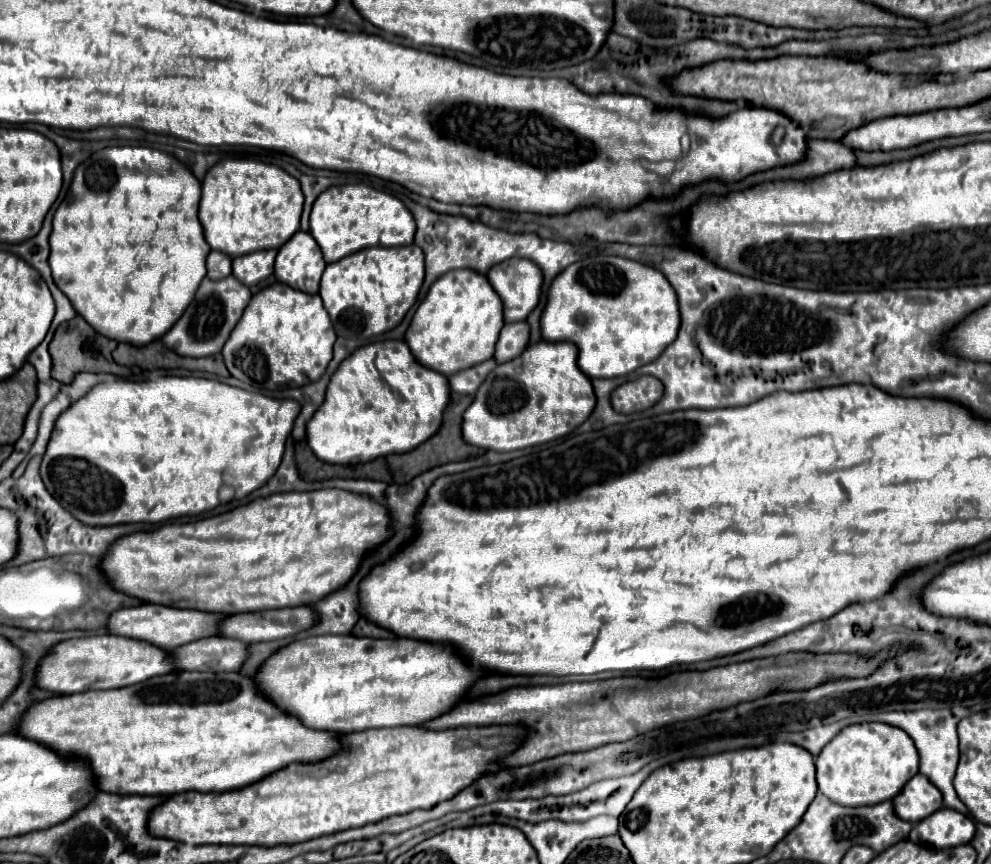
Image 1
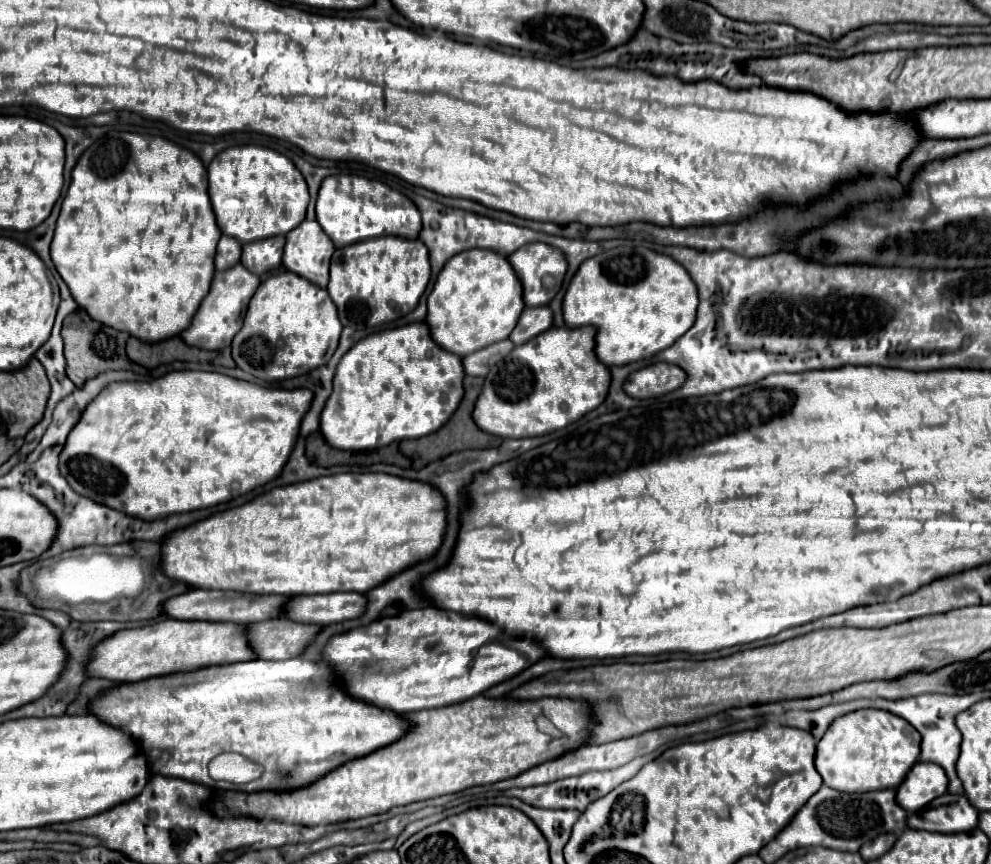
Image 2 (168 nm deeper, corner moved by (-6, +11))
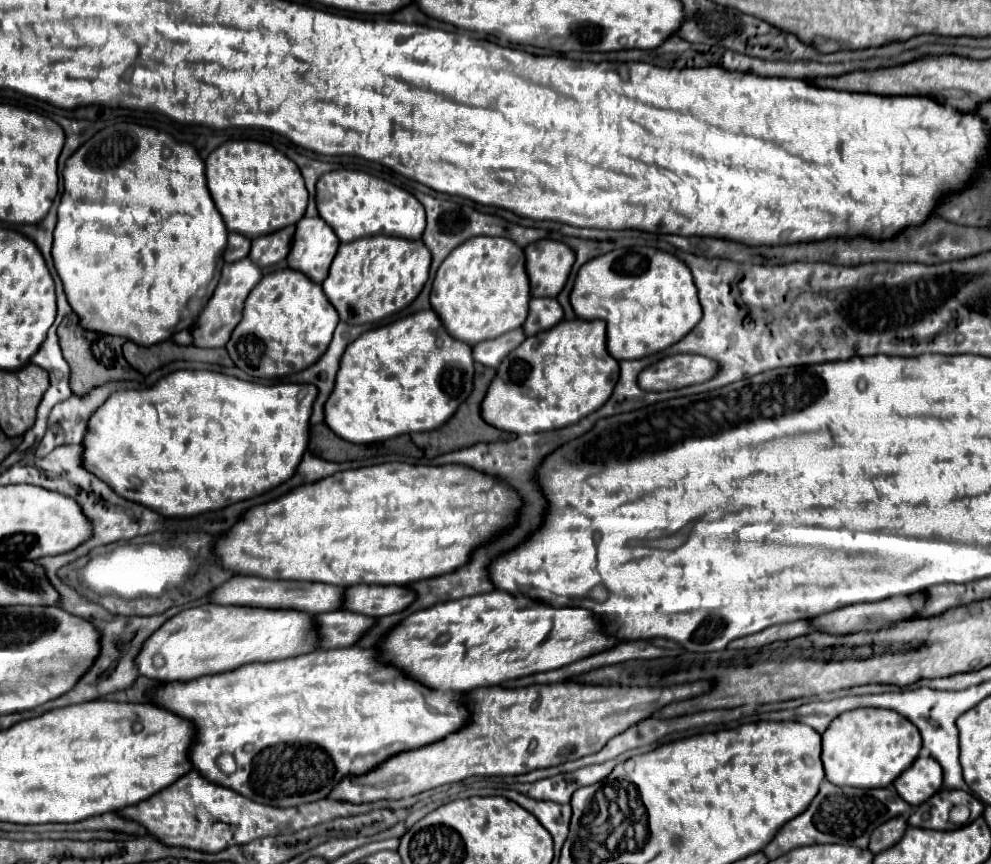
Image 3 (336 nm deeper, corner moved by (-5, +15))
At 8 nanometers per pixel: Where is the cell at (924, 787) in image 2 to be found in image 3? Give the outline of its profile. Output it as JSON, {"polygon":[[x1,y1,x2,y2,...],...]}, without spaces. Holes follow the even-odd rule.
{"polygon":[[917,757,915,763,893,783,909,805,921,805,941,789,943,771,933,757]]}

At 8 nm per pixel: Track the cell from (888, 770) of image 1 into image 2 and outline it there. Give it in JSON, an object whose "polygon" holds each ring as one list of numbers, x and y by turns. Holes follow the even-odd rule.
{"polygon":[[860,709,838,717,816,747,816,769,824,785,844,793,898,787,920,755,920,733,902,717,880,709]]}

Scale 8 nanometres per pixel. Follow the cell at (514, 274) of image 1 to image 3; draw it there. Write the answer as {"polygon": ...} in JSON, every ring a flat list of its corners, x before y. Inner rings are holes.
{"polygon":[[539,239,525,247,531,297,557,297,575,263,569,245,555,239]]}

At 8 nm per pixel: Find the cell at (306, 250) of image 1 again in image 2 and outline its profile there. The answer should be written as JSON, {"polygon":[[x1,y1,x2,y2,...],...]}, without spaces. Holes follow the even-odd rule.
{"polygon":[[302,221,286,235,282,261,288,271,308,279,314,285,326,287,332,255,334,243,322,227,316,221]]}

